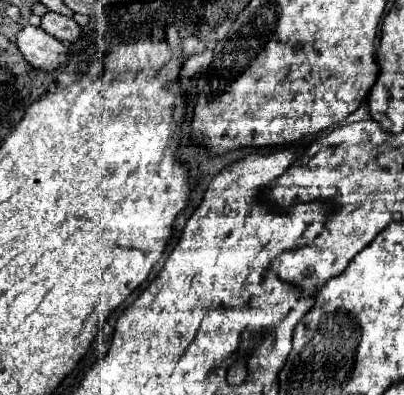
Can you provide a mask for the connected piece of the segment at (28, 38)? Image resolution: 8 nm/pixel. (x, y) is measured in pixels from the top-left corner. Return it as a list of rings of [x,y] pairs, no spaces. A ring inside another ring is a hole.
[[[24,25],[16,39],[26,61],[42,71],[56,71],[68,65],[68,49],[62,41],[48,35],[44,29],[34,25]]]

